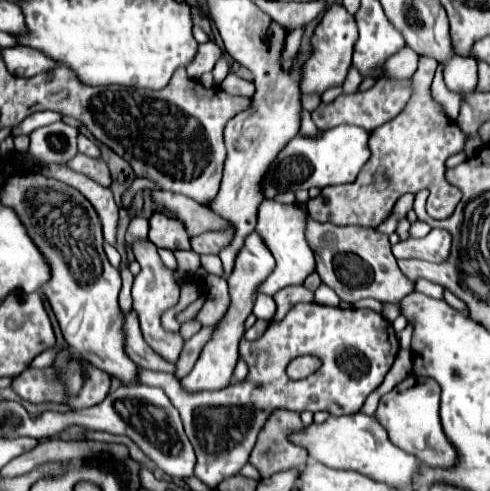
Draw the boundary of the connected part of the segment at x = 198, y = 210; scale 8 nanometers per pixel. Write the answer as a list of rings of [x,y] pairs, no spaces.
[[[154,190],[152,196],[160,204],[158,208],[166,210],[168,214],[180,218],[186,224],[190,238],[198,236],[200,232],[206,232],[206,230],[220,230],[220,228],[228,226],[222,216],[218,216],[210,208],[204,208],[202,204],[198,204],[196,200],[192,200],[188,196],[164,192],[164,190]]]

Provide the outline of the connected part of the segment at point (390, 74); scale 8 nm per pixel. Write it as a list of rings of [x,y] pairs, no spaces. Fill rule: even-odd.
[[[404,46],[384,62],[384,76],[396,80],[410,78],[416,70],[416,64],[418,64],[418,54],[412,48]]]

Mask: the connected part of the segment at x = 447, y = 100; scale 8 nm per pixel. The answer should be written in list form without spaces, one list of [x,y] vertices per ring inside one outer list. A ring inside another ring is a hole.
[[[438,64],[435,76],[432,82],[432,94],[434,98],[446,108],[446,114],[456,120],[458,114],[460,114],[460,104],[462,104],[462,94],[460,92],[454,92],[454,90],[448,90],[446,84],[444,84],[444,64]]]

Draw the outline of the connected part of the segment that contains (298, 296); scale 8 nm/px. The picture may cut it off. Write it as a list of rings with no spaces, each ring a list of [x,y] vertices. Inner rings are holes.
[[[290,286],[290,288],[282,288],[280,292],[276,292],[274,300],[278,304],[278,312],[276,312],[274,320],[282,320],[286,316],[286,312],[294,304],[298,304],[298,302],[314,302],[314,294],[310,290],[306,290],[304,286]]]

